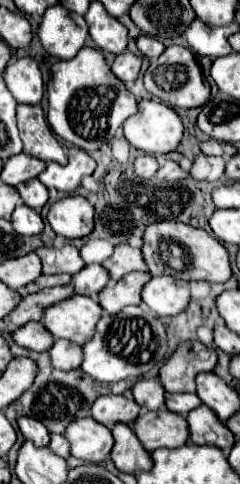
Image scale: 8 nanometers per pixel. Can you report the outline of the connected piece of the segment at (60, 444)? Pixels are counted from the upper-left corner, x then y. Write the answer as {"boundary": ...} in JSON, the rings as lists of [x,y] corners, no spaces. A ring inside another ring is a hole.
{"boundary":[[[52,433],[50,435],[50,445],[48,445],[56,455],[60,455],[60,457],[68,457],[70,455],[70,443],[66,441],[66,437],[64,435],[56,435],[56,433]]]}

